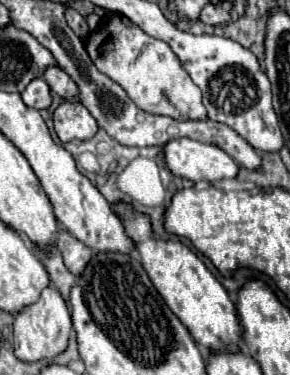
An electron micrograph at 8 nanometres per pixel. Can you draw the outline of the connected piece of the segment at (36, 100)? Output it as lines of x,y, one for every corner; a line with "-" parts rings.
33,78
21,92
21,98
27,106
37,110
51,106
51,90
47,88
47,82
43,78

